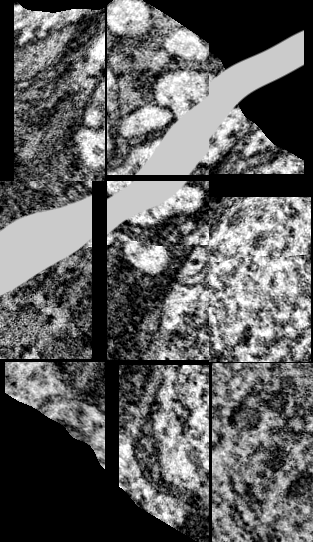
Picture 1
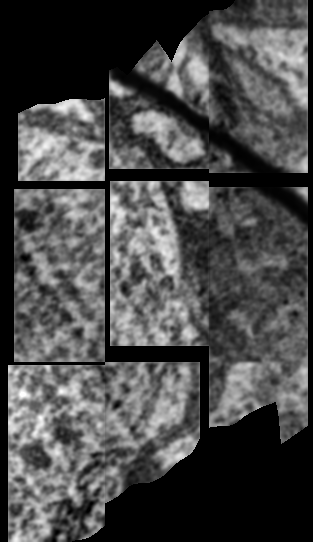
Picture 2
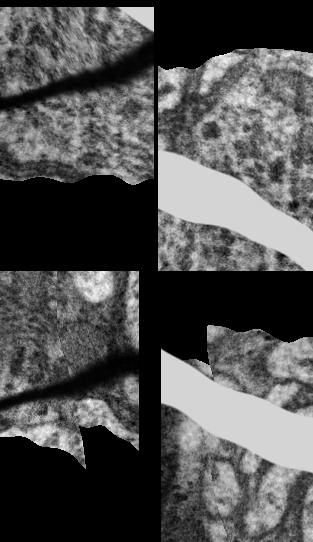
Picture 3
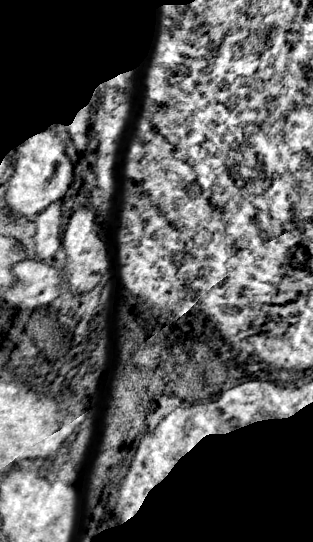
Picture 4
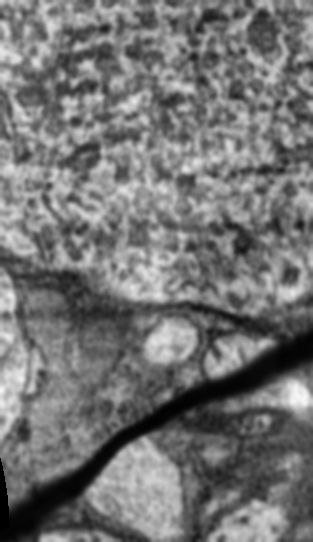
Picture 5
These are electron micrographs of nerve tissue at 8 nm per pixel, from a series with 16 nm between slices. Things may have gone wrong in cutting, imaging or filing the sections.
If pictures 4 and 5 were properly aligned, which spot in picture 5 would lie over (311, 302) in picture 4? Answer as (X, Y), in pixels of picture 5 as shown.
(32, 184)

